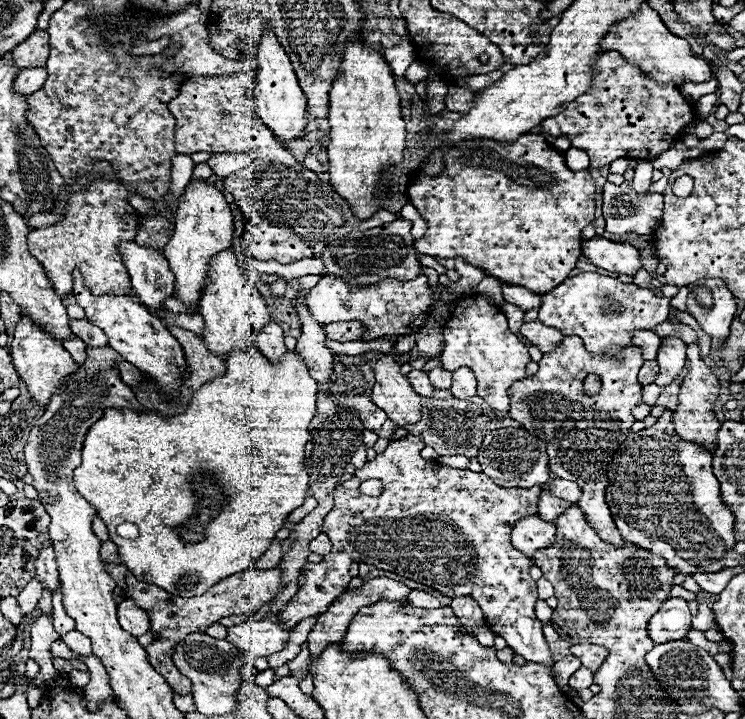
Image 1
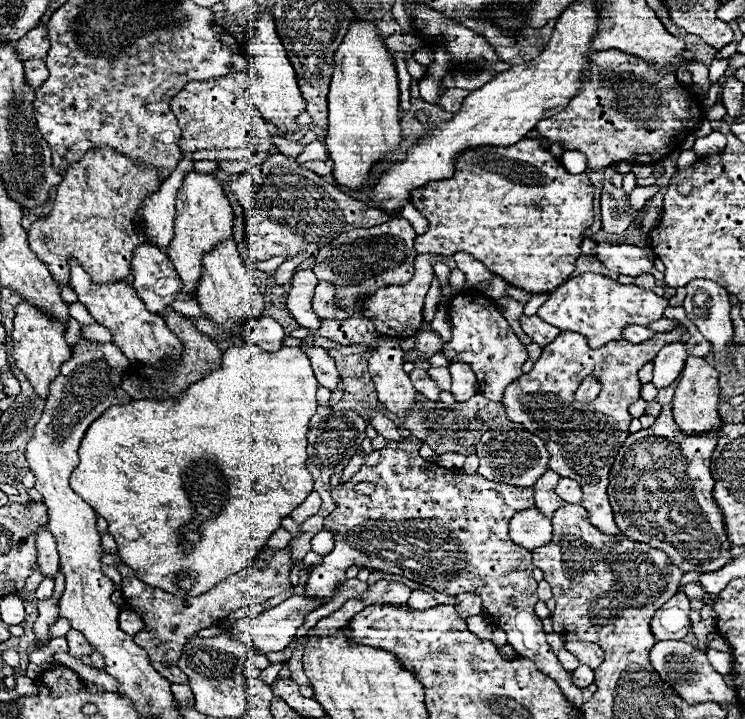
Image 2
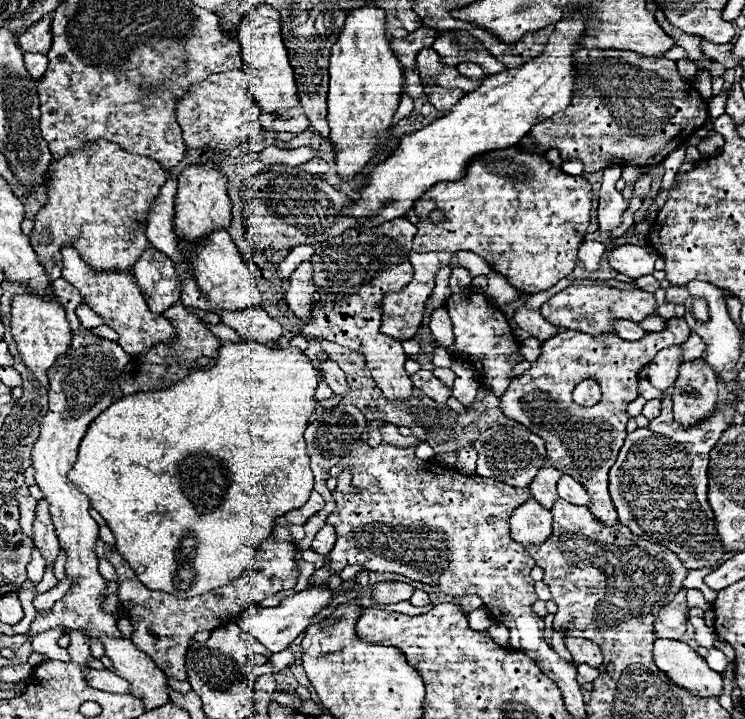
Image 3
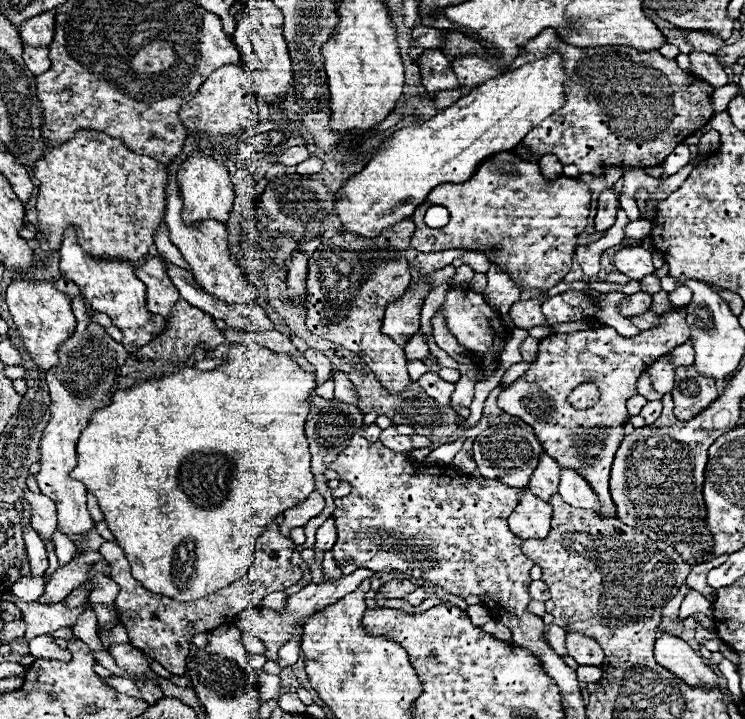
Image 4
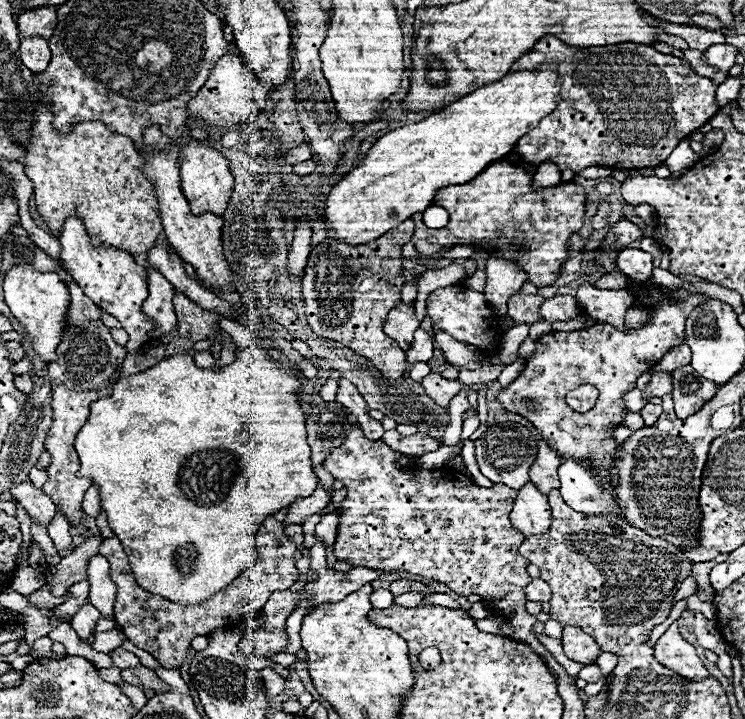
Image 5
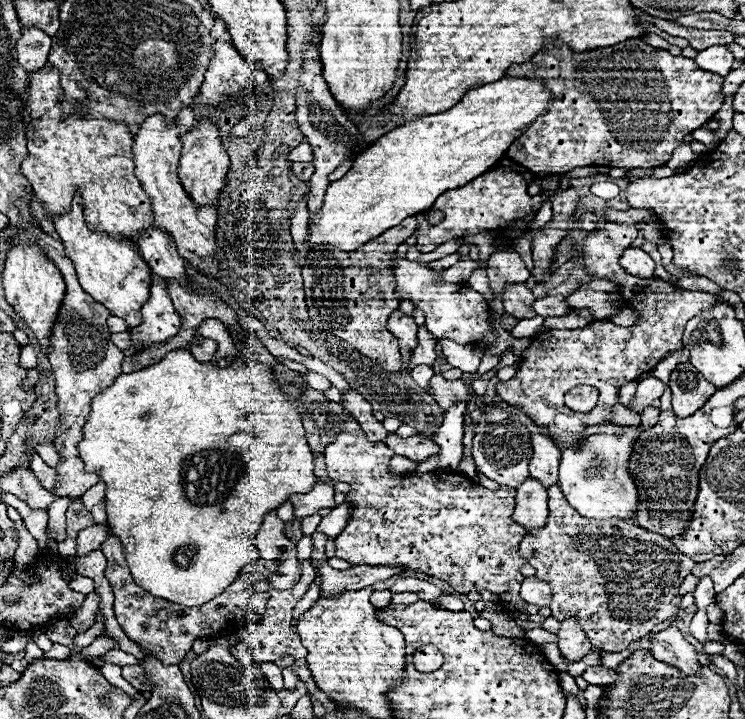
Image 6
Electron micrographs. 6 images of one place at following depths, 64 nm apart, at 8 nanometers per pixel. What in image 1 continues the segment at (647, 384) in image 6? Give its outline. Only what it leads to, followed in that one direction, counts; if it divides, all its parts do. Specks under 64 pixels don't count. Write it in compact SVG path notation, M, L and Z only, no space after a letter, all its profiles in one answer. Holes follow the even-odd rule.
M664 336L658 350L660 374L656 376L658 386L668 386L682 370L686 362L686 344L678 336Z

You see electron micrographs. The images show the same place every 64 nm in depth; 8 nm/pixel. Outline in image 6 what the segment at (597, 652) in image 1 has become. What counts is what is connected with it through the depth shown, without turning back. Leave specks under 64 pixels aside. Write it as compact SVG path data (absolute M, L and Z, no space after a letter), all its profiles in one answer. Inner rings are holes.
M576 618L562 622L562 628L558 630L558 638L560 638L560 652L570 662L578 662L594 650L590 638L582 632Z

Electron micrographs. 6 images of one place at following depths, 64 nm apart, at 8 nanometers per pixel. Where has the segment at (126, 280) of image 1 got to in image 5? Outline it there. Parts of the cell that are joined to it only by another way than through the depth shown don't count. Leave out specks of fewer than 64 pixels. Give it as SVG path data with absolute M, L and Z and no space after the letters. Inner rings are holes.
M40 100L40 106L42 110L36 110L34 114L36 122L32 128L32 144L28 148L28 156L24 158L24 170L28 178L34 182L38 214L48 224L50 234L58 240L64 220L74 216L84 222L86 234L92 238L94 246L122 248L128 250L132 256L150 250L156 238L162 234L158 196L152 186L152 180L148 180L148 176L144 174L144 158L136 152L132 140L128 136L112 134L100 122L80 122L72 126L72 132L68 136L62 136L50 126L52 122L52 112L48 110L50 106L44 104L44 100Z

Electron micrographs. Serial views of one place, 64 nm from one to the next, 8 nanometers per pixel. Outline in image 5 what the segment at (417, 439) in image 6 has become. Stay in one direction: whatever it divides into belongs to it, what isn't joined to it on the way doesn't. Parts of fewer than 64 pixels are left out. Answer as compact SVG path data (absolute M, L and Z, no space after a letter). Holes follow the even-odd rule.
M390 430L390 434L384 434L382 442L386 442L386 446L390 446L392 450L406 454L406 456L422 456L422 454L438 448L438 440L434 440L430 436L422 436L422 434L402 436L396 430Z

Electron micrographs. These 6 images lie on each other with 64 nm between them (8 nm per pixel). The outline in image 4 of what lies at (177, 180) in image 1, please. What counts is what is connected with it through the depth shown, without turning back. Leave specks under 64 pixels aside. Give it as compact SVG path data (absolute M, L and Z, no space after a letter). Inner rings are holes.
M162 218L160 228L158 228L158 230L156 230L156 234L154 234L154 246L156 246L156 250L158 250L158 254L160 254L160 256L168 258L168 262L172 262L172 264L176 264L176 266L180 266L180 268L184 268L184 270L191 271L190 266L188 266L188 262L182 258L180 250L170 242L168 228L166 228L166 224L164 224L164 218Z

